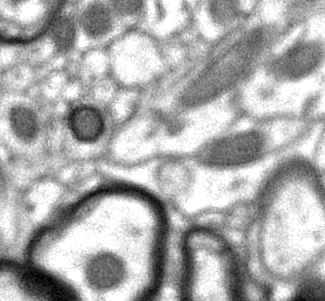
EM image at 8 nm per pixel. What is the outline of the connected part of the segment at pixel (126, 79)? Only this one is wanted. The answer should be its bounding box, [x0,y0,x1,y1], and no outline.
[107,29,168,87]

